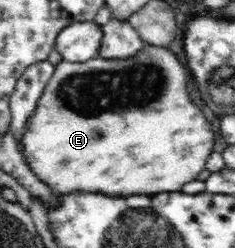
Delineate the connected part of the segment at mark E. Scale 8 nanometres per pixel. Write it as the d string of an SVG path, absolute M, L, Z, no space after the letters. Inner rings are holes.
M144 43L144 48L136 52L130 58L102 58L100 56L86 62L62 61L55 66L54 74L38 99L35 113L27 120L27 126L20 136L23 142L23 156L27 165L34 170L34 174L40 181L48 184L52 190L64 194L64 192L104 192L104 194L160 194L160 192L178 192L184 184L197 180L196 176L206 168L206 160L212 154L216 132L212 131L213 125L204 116L204 112L194 104L190 92L188 92L188 70L184 64L166 47L158 47Z

